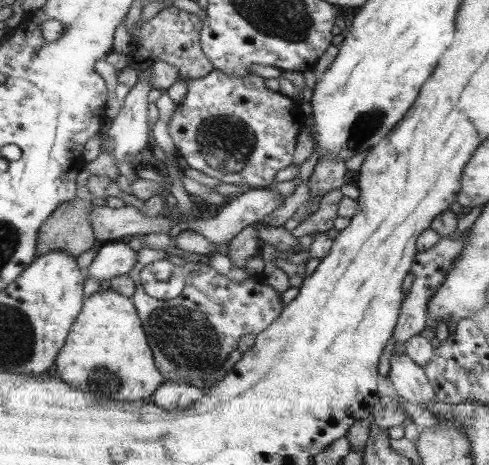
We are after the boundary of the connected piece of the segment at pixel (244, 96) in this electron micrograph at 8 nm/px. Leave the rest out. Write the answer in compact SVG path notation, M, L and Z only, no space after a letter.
M214 70L210 72L209 75L204 76L204 78L180 78L178 80L183 80L186 82L186 94L184 99L179 102L172 117L170 118L170 123L168 124L168 132L170 137L174 141L174 145L177 148L178 156L184 159L188 166L194 170L198 170L208 175L209 177L215 178L224 184L236 184L242 188L242 192L246 192L248 189L260 189L262 187L269 187L274 179L276 174L288 166L293 164L293 158L295 153L295 148L297 145L297 138L302 130L302 127L305 126L307 116L296 106L294 100L278 94L278 91L272 92L264 86L264 77L256 76L250 73L244 77L237 77L236 75L226 75L222 71Z

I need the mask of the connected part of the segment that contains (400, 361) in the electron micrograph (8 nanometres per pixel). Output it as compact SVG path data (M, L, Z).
M393 353L390 357L389 377L395 391L404 401L428 409L428 404L436 394L426 376L424 368L414 363L406 353Z

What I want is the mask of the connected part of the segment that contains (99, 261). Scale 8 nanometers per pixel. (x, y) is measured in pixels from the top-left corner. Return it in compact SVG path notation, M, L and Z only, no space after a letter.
M127 240L107 243L97 253L86 278L100 283L112 281L115 277L131 274L137 262L138 252L131 248Z

